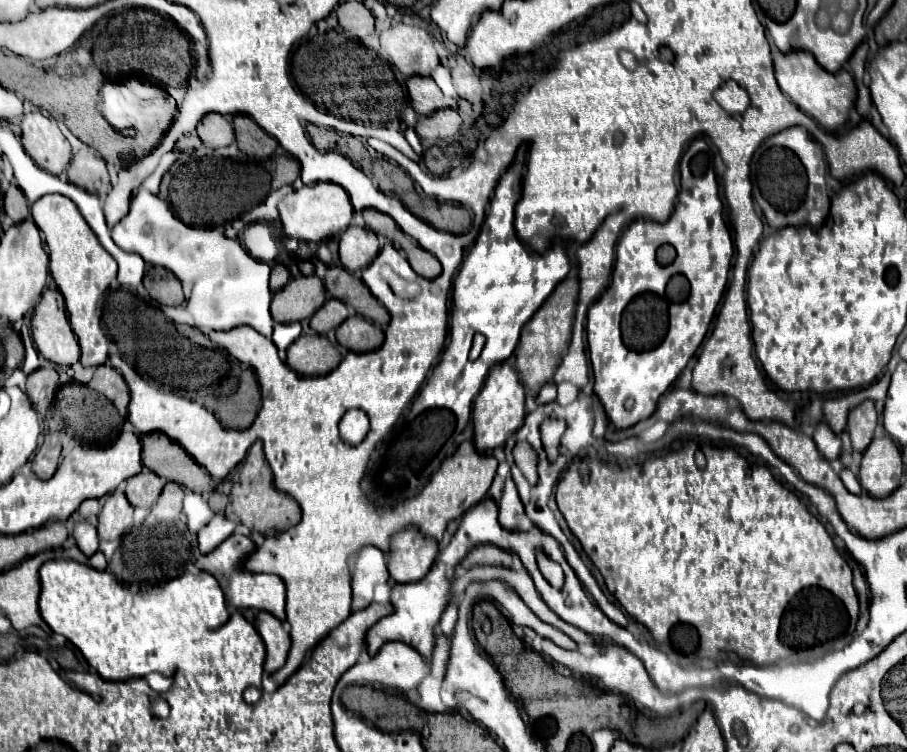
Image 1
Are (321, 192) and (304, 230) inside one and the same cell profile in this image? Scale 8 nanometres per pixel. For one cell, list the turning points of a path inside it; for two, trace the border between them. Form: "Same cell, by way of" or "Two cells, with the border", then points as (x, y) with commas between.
Same cell, by way of (318, 213)

